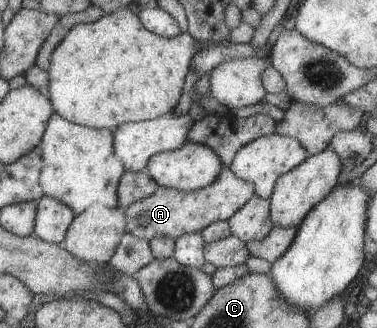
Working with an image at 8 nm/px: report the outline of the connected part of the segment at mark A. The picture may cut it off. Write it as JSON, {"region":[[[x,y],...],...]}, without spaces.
{"region":[[[223,167],[216,179],[207,186],[192,191],[180,191],[158,187],[143,200],[124,207],[126,230],[129,234],[148,241],[153,237],[171,237],[200,231],[215,221],[227,221],[242,204],[254,195],[252,182],[237,178],[228,167]]]}

